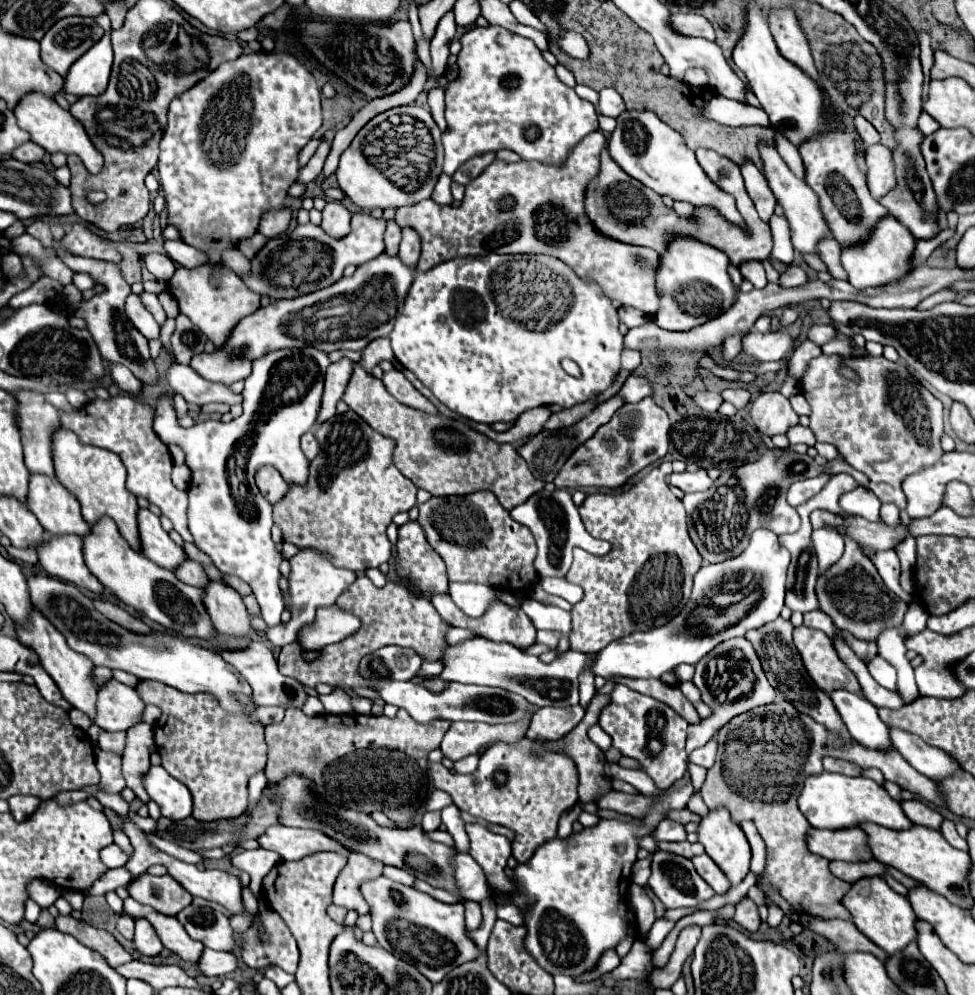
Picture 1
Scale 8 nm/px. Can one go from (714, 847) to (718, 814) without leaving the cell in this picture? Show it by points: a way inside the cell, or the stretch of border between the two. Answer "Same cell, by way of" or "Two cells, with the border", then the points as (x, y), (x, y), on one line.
Same cell, by way of (709, 831)

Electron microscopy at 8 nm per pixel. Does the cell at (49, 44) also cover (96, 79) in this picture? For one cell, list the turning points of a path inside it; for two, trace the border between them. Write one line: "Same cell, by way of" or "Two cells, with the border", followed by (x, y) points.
Two cells, with the border (64, 78), (69, 72), (71, 65), (79, 57), (82, 57), (97, 41), (100, 41), (104, 32)

